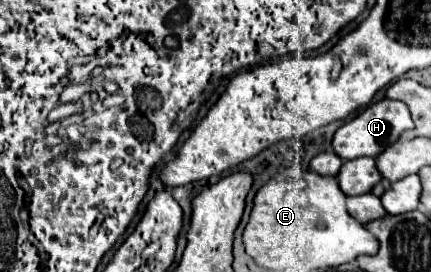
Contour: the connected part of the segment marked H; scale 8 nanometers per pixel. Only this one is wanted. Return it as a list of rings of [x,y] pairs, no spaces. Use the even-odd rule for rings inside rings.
[[[384,98],[380,102],[366,106],[360,114],[356,114],[346,124],[342,124],[332,138],[332,148],[342,160],[352,160],[352,158],[360,158],[360,156],[376,158],[376,154],[380,154],[384,148],[388,148],[392,142],[396,142],[398,136],[410,128],[412,128],[412,118],[410,118],[404,102]]]

